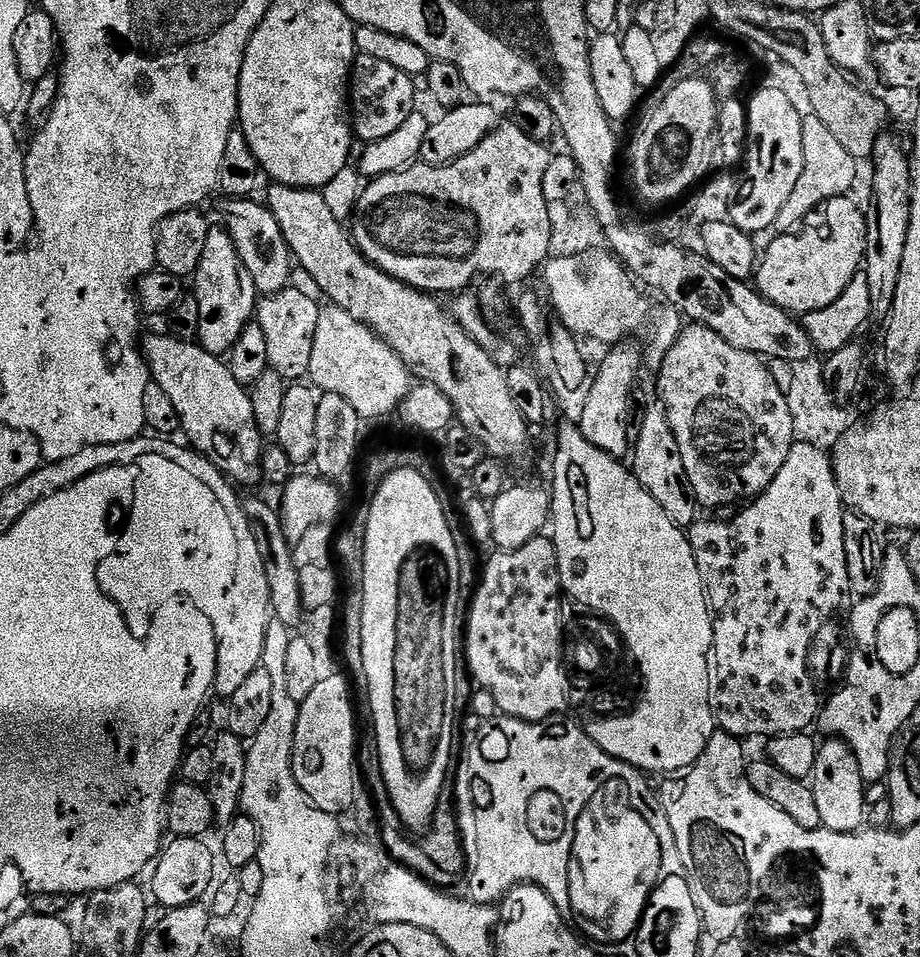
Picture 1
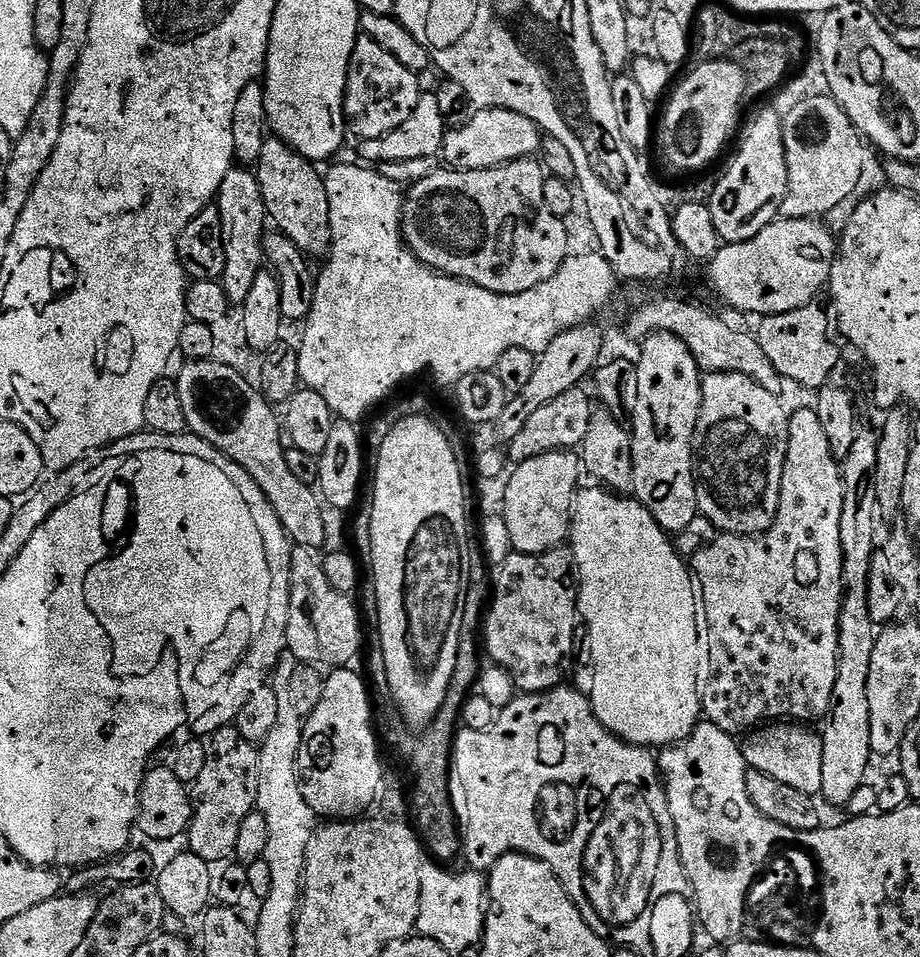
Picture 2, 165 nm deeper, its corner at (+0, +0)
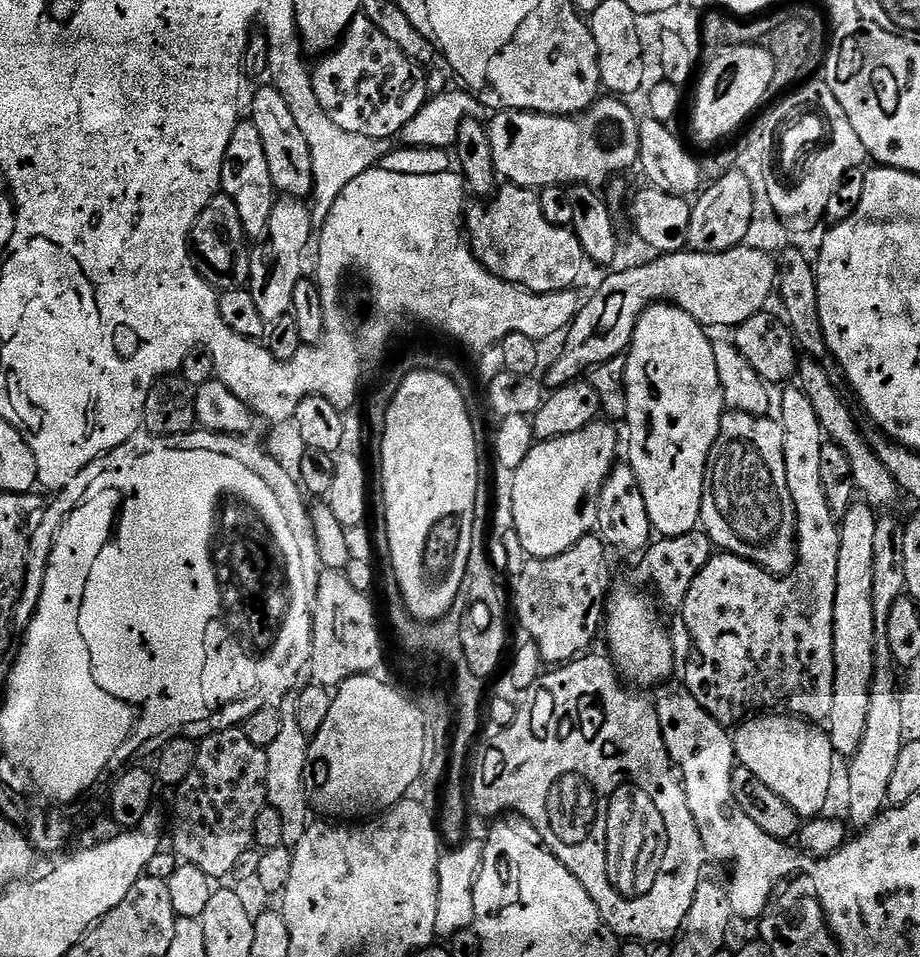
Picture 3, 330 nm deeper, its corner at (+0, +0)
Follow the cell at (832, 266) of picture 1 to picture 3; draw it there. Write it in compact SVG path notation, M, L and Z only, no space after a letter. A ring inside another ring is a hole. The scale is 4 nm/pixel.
M745 246L731 248L718 254L702 254L685 250L657 255L656 260L649 264L640 264L637 268L628 268L625 272L616 272L613 276L605 275L600 282L600 289L594 298L585 301L580 311L569 325L565 333L564 346L559 358L547 367L548 374L544 377L545 385L552 390L579 379L586 368L604 364L615 356L623 357L627 353L634 330L640 321L640 315L653 304L673 304L675 308L686 310L690 318L694 318L705 329L729 328L735 330L742 322L754 318L769 306L768 299L773 299L778 288L778 264L774 256L762 250L750 249Z

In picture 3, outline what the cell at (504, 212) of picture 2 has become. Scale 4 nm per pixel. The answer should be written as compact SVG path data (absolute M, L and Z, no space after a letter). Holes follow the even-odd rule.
M504 186L504 189L497 191L495 195L491 197L490 202L492 205L487 208L486 203L476 202L472 208L469 207L466 212L466 239L468 247L471 248L473 254L476 255L477 262L489 272L491 276L497 276L506 281L507 284L515 284L521 289L529 292L535 292L537 294L547 294L549 292L566 292L574 289L575 279L581 271L582 264L586 260L582 246L578 242L575 232L571 228L555 228L550 222L546 222L546 218L542 214L542 206L540 205L539 195L531 188L518 188L515 186Z

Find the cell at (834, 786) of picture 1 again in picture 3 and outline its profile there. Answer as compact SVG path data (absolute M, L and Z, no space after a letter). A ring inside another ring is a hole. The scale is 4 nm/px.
M854 502L850 510L840 520L840 540L838 552L838 586L834 594L834 706L826 721L826 731L832 750L838 755L851 758L862 746L866 734L866 718L870 714L872 679L876 673L874 666L874 646L876 645L876 619L874 618L874 537L878 516L871 505Z

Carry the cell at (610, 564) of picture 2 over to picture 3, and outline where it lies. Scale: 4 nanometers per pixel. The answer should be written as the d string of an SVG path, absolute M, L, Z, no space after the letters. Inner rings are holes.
M632 588L613 591L606 601L606 636L608 632L611 659L625 681L660 686L669 679L667 676L676 664L676 652L672 649L668 628L660 617L661 609L657 601L649 596L644 592L635 592Z

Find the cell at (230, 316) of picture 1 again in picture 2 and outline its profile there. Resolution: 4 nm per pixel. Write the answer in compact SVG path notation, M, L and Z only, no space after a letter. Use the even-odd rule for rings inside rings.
M233 166L222 178L222 186L214 201L220 210L222 220L222 242L224 243L224 274L222 283L229 305L243 305L254 278L265 267L264 233L266 231L266 213L262 190L256 181L255 171L244 166Z

